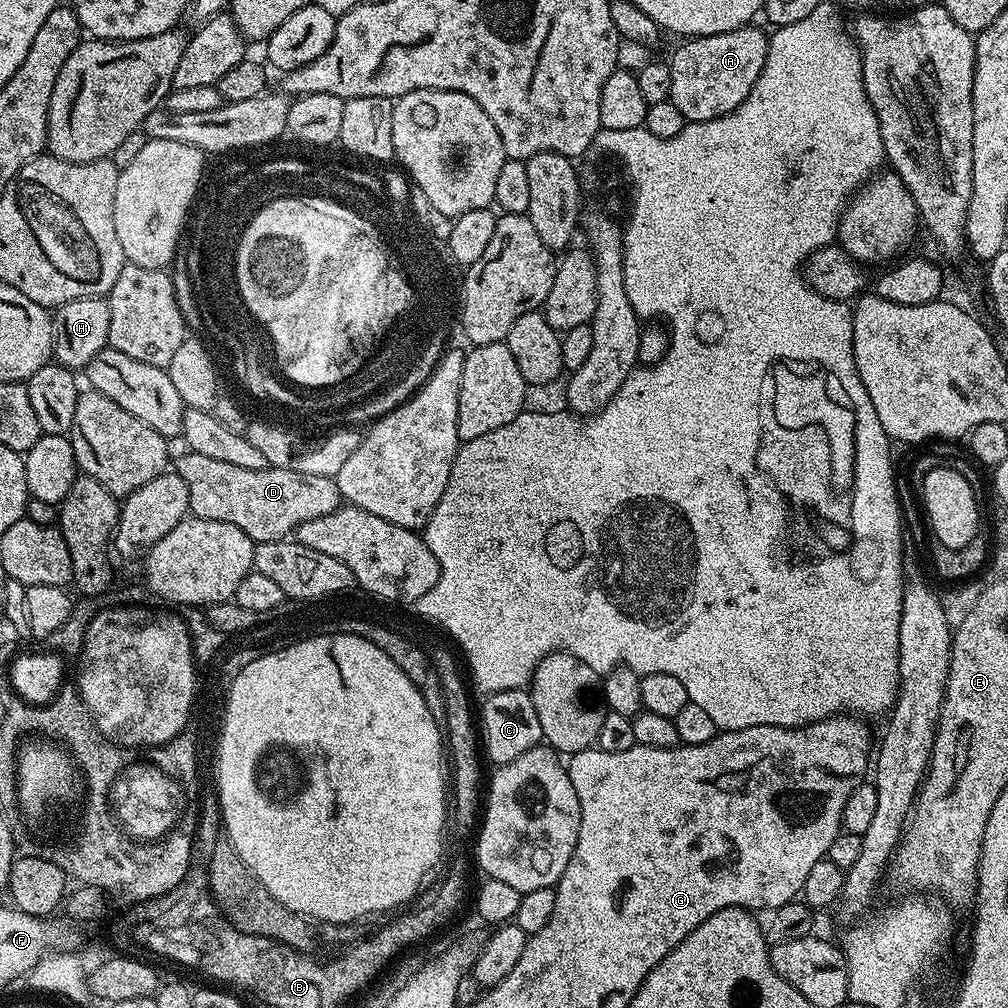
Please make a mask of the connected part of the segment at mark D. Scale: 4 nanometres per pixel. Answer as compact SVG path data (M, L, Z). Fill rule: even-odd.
M191 450L185 453L177 460L175 457L174 471L186 482L186 491L190 493L189 513L207 520L230 522L253 542L291 537L302 522L322 518L341 507L342 497L331 476L298 474L298 470L270 467L246 470L246 466L214 462L214 458L206 458L206 454Z

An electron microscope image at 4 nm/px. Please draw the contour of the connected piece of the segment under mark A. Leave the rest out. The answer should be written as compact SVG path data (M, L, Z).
M756 26L735 28L722 34L709 36L693 36L685 39L684 44L673 56L670 56L670 99L678 110L682 110L685 121L713 120L719 116L730 114L754 90L762 70L766 66L770 36Z

